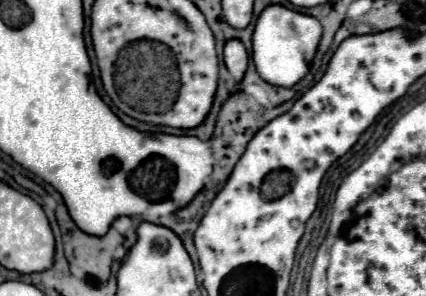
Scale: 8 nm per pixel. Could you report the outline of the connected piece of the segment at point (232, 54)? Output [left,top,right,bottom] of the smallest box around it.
[224,39,248,81]

